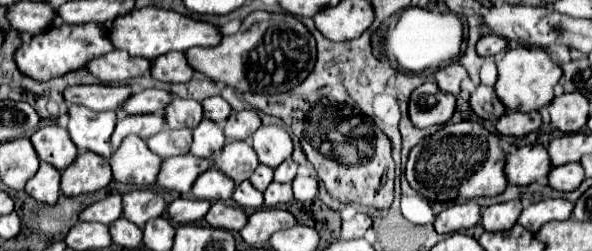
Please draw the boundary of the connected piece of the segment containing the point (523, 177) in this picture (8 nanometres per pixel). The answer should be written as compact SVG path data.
M527 144L517 148L513 154L507 154L505 160L505 178L511 184L527 186L547 178L551 162L547 160L547 148L541 144Z

